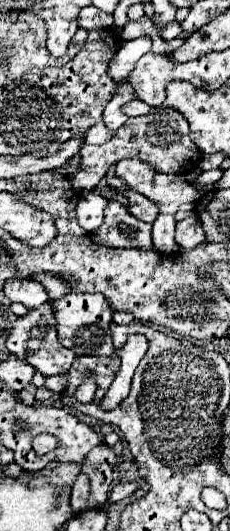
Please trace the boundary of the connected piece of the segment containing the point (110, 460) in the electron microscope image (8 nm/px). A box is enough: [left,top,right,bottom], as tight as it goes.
[81,443,117,509]

